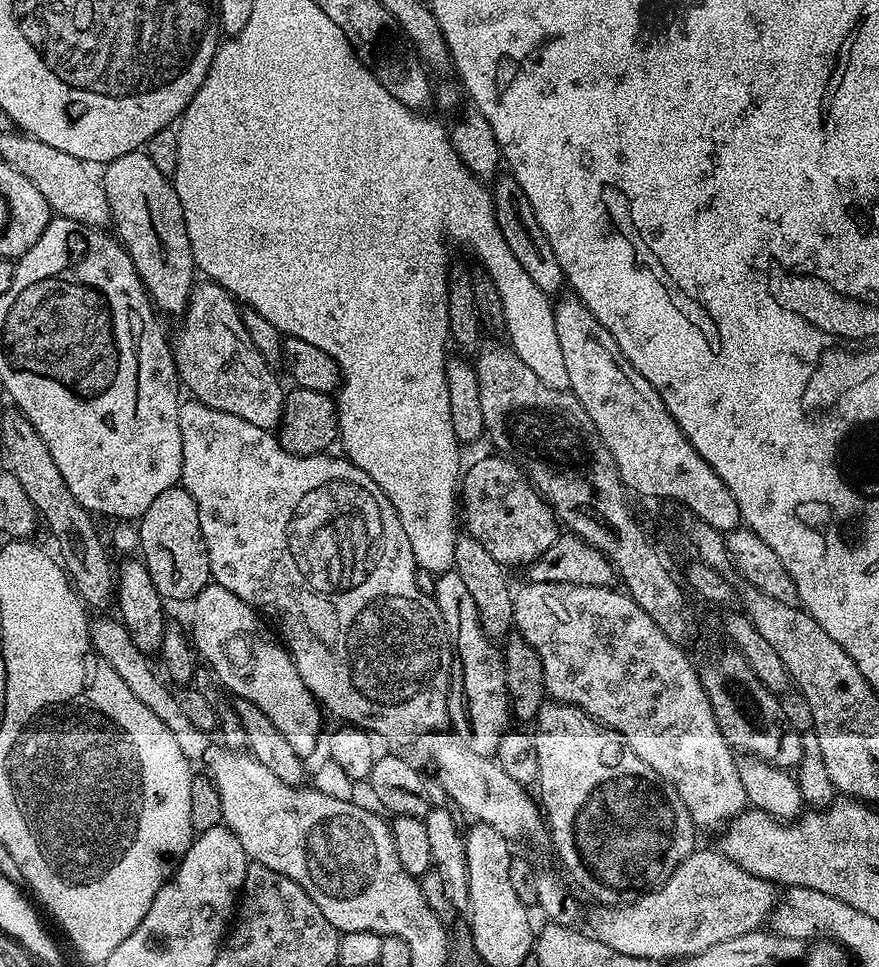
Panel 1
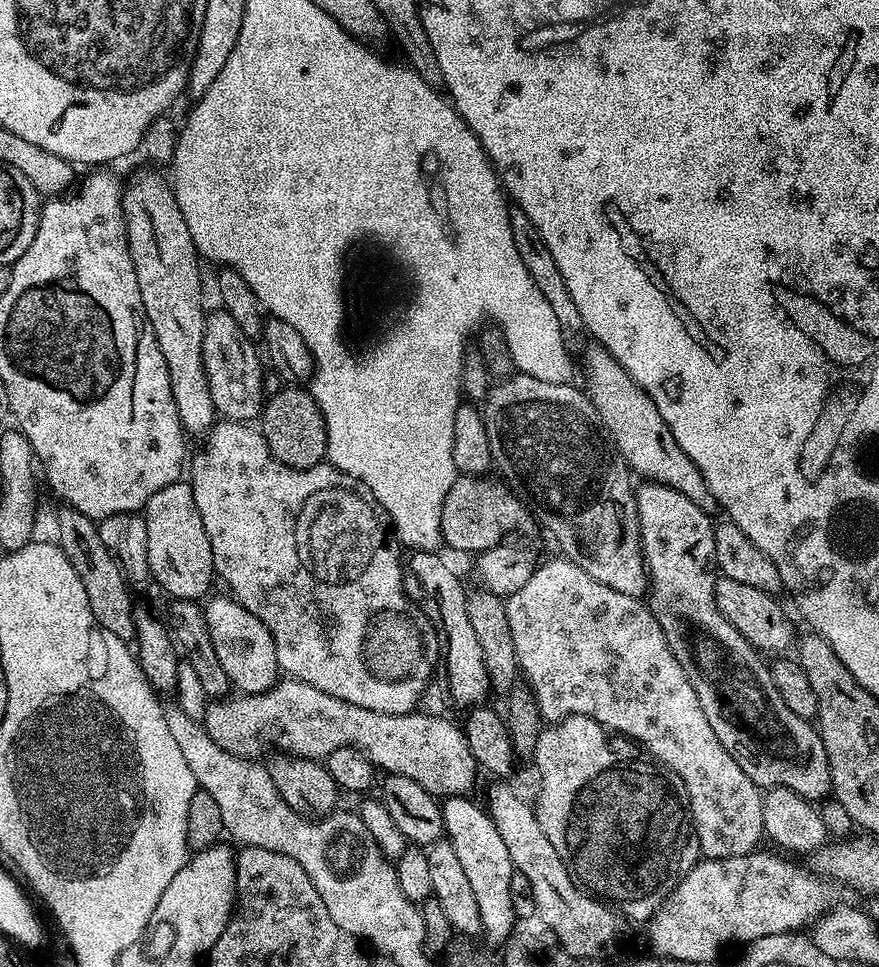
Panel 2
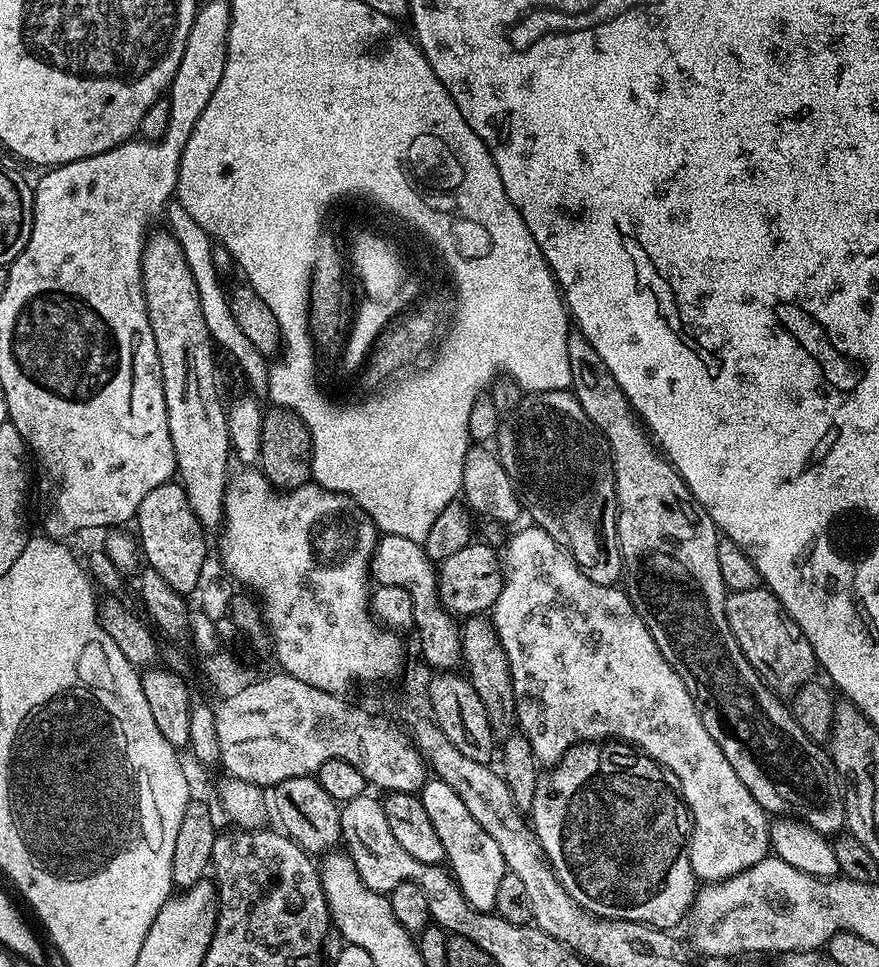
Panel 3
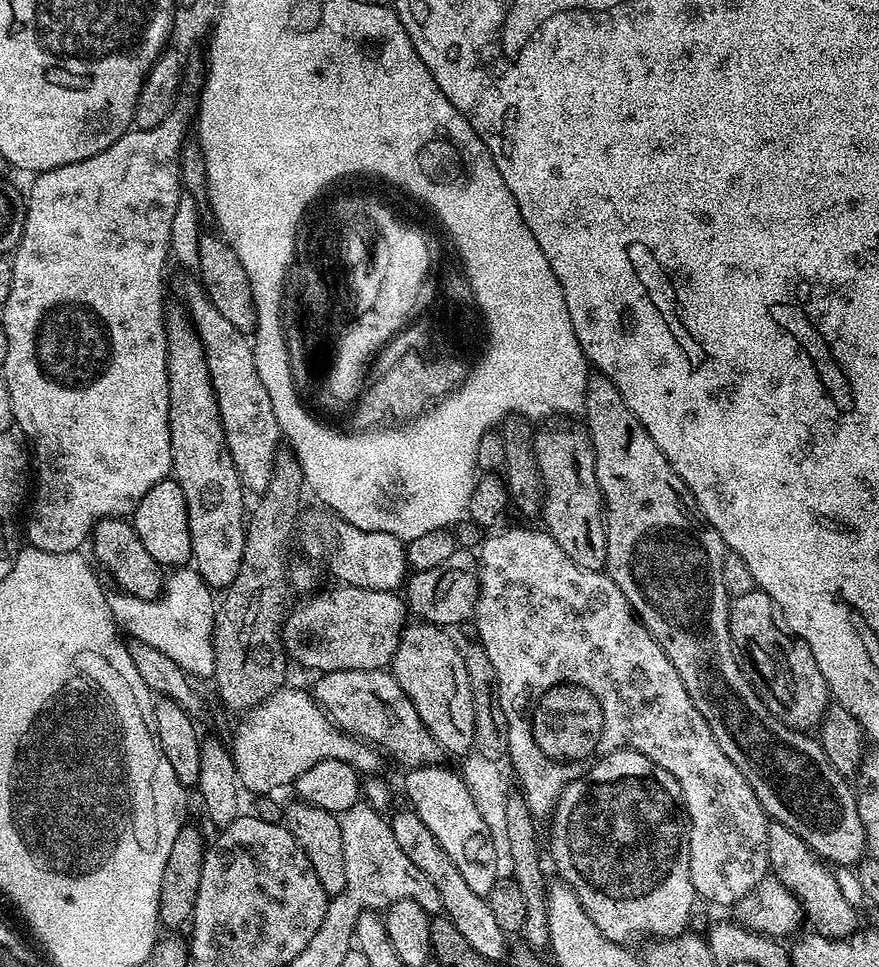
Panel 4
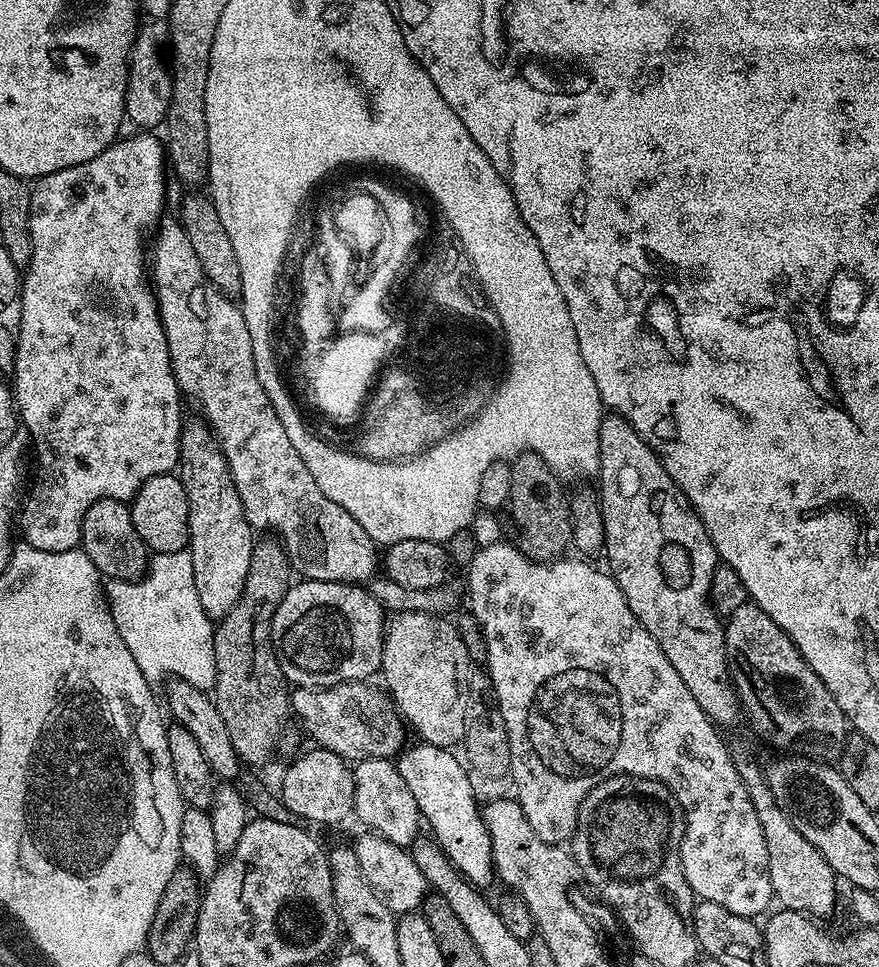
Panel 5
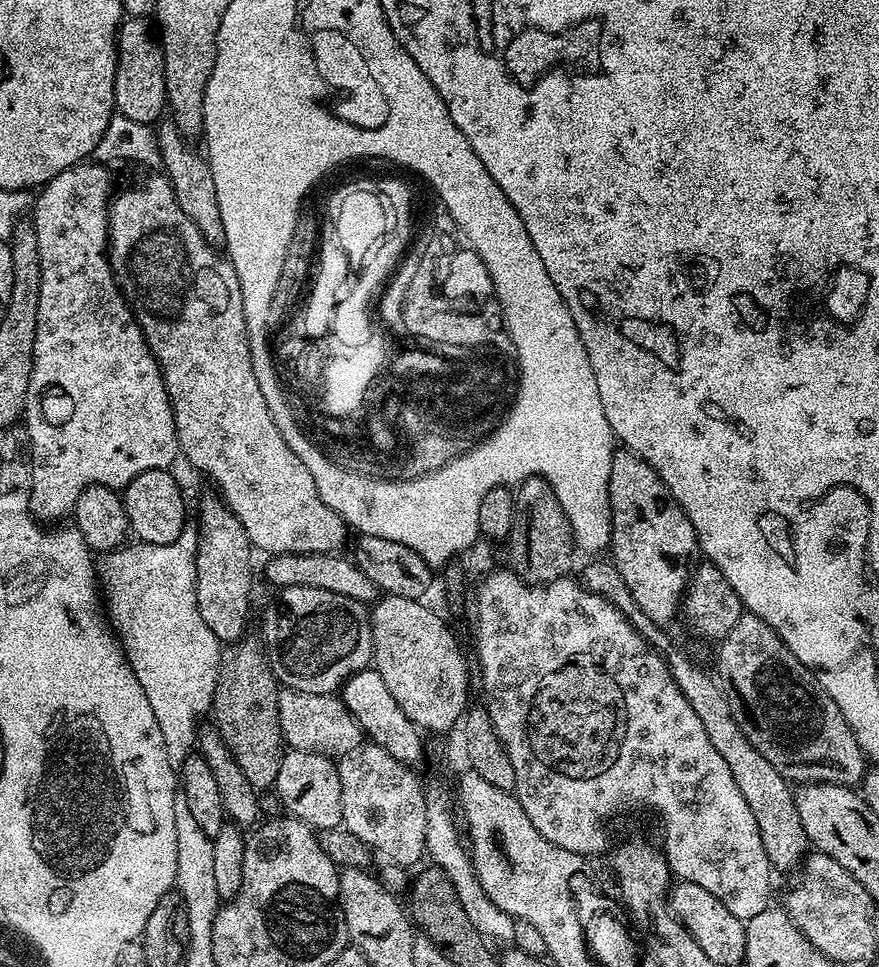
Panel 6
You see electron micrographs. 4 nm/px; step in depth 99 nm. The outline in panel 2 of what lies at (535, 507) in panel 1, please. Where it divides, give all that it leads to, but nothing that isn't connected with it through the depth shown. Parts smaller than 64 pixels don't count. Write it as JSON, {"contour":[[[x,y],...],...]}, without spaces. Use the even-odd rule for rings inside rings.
{"contour":[[[457,475],[442,502],[440,538],[456,552],[479,554],[495,544],[505,543],[511,532],[524,528],[530,512],[523,500],[503,483],[495,484],[484,476]]]}

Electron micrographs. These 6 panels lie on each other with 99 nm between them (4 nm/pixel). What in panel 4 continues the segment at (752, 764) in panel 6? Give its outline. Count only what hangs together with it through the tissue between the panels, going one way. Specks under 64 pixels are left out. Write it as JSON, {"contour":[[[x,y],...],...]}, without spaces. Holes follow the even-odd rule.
{"contour":[[[772,822],[768,825],[768,867],[771,875],[783,882],[796,895],[807,923],[809,920],[816,927],[813,929],[819,935],[837,940],[839,936],[851,936],[853,932],[857,931],[857,905],[846,902],[846,894],[842,894],[842,890],[838,890],[835,871],[825,861],[819,859],[810,845],[802,838],[798,838],[798,834],[794,834],[794,830],[790,830],[785,824]]]}

